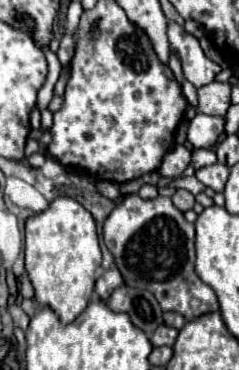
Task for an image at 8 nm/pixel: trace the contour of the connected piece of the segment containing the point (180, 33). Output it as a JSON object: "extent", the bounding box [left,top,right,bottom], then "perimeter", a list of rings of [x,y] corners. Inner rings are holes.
{"extent":[167,22,221,88],"perimeter":[[[169,22],[167,26],[169,26],[167,28],[169,44],[173,50],[177,50],[181,54],[185,78],[195,88],[201,88],[201,86],[213,82],[215,76],[221,72],[221,66],[205,56],[205,52],[199,46],[199,40],[193,34],[189,34],[183,26],[177,26],[177,22]]]}

